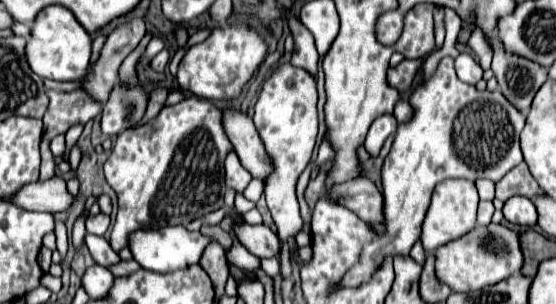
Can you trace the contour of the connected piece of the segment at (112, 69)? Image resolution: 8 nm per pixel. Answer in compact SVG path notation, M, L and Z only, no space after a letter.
M132 18L124 24L118 24L102 52L98 62L94 64L92 72L88 74L88 80L84 82L84 90L98 102L106 102L110 96L110 90L116 86L118 82L118 68L122 64L122 60L138 46L138 42L142 40L142 36L146 34L146 26L142 18Z

